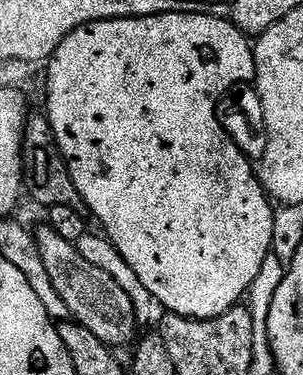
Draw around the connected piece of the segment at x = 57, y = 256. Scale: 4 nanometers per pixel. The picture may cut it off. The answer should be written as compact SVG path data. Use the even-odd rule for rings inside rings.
M43 225L40 231L36 230L34 237L49 278L53 281L53 287L68 306L70 316L85 329L89 329L93 337L97 337L112 348L120 349L119 347L131 342L134 344L137 339L137 334L135 335L137 312L131 295L125 293L105 270L99 269L91 261L85 261L76 244L65 241L65 237L61 237L61 233L57 233L49 225Z

